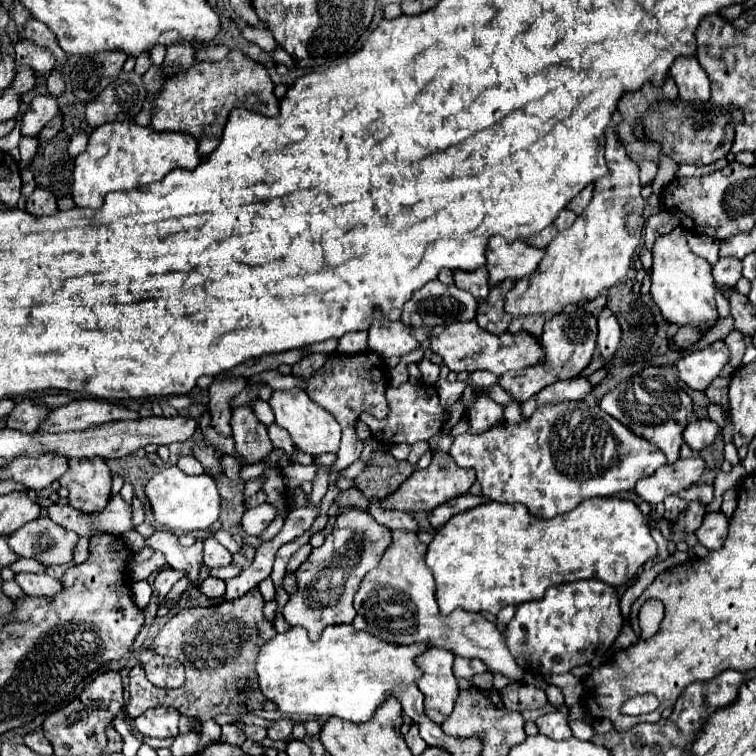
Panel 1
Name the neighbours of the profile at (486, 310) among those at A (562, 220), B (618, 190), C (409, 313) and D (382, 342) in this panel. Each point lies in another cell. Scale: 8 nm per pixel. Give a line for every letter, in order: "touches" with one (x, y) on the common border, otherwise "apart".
A: apart
B: touches (505, 301)
C: touches (476, 309)
D: apart

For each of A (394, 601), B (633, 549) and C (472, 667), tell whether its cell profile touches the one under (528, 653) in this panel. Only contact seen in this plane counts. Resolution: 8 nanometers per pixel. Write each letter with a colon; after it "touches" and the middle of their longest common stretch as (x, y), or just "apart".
A: touches (512, 655)
B: touches (565, 583)
C: apart

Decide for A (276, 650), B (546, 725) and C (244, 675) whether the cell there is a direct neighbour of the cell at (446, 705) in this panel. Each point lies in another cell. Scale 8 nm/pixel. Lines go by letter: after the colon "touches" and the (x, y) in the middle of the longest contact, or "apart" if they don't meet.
A: touches (418, 664)
B: apart
C: apart

